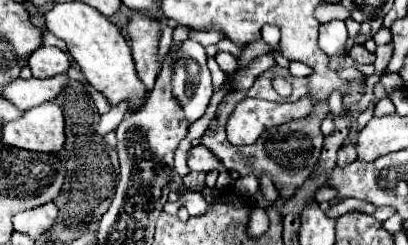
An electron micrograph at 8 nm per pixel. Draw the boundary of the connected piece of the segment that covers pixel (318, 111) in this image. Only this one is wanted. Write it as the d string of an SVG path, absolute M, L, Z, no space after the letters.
M273 65L271 69L267 69L265 73L261 73L253 87L247 89L247 91L231 91L219 105L217 113L215 113L215 129L207 129L201 137L201 143L205 147L209 147L221 161L227 169L233 169L237 171L241 177L245 175L255 175L255 177L261 177L263 173L269 173L275 187L281 187L281 199L289 199L297 187L301 187L307 177L311 175L311 171L315 169L317 165L317 159L319 159L319 153L321 153L321 147L323 147L323 133L321 133L321 121L329 115L329 105L327 101L323 103L315 103L315 107L311 109L311 113L303 119L295 119L295 121L289 121L289 123L283 123L279 129L271 129L269 133L261 135L253 145L241 145L241 147L235 147L227 141L227 135L225 132L225 125L230 116L230 113L235 108L243 97L259 97L267 101L295 101L295 99L303 99L303 95L311 95L311 91L307 89L307 77L291 77L291 83L293 83L293 93L289 97L279 97L277 91L271 87L271 77L273 75L283 75L285 79L289 79L289 69L283 69L279 65Z

